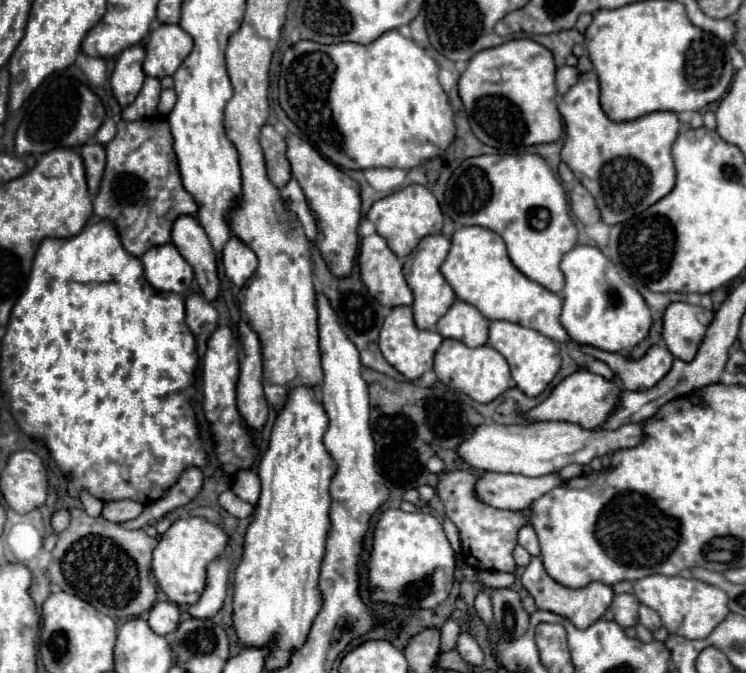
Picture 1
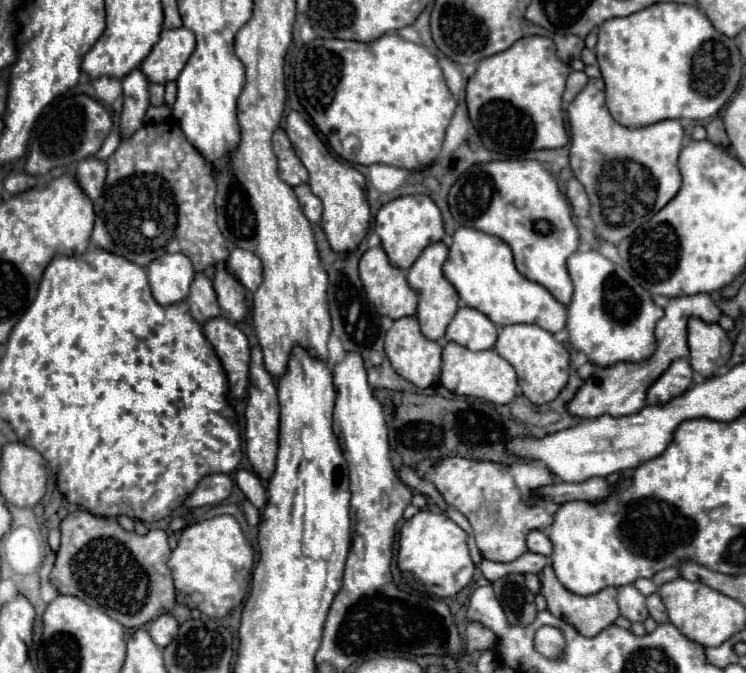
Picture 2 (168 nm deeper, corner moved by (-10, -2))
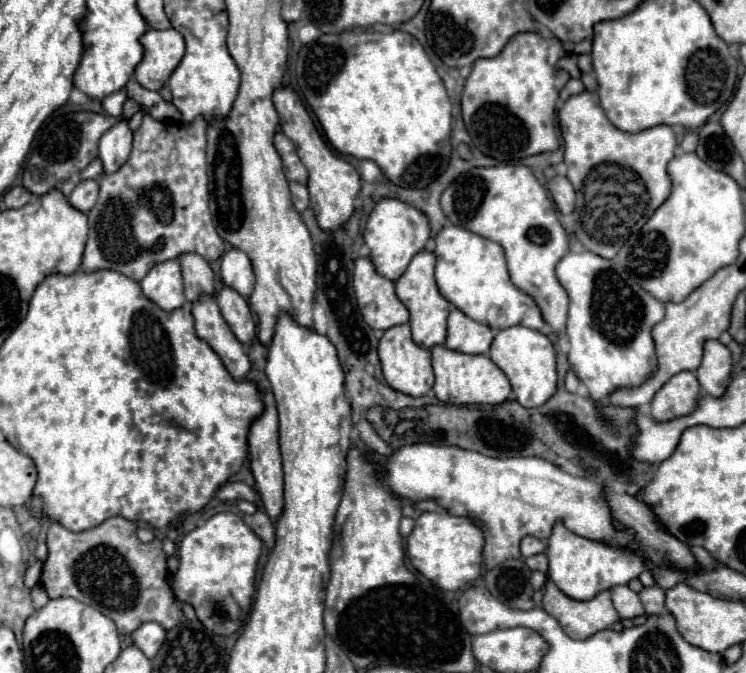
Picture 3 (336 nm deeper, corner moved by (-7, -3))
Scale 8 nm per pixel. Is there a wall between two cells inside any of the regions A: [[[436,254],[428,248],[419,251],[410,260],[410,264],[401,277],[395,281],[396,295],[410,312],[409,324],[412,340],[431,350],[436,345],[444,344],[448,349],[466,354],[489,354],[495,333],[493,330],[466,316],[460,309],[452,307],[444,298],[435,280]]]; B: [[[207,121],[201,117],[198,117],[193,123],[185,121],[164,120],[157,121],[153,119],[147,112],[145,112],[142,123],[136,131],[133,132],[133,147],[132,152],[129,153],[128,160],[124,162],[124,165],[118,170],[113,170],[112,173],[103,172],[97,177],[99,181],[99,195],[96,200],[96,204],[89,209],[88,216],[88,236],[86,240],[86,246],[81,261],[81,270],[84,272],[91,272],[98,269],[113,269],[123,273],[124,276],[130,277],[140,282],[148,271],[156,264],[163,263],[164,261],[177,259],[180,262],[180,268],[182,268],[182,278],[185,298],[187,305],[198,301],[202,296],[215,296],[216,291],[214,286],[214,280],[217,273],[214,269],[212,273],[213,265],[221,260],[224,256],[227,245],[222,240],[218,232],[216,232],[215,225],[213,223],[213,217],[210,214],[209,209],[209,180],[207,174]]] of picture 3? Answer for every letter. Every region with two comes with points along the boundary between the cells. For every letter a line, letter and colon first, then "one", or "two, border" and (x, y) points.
A: two, border (452, 307), (447, 314), (444, 343)
B: two, border (179, 259), (183, 253), (195, 252), (212, 265)

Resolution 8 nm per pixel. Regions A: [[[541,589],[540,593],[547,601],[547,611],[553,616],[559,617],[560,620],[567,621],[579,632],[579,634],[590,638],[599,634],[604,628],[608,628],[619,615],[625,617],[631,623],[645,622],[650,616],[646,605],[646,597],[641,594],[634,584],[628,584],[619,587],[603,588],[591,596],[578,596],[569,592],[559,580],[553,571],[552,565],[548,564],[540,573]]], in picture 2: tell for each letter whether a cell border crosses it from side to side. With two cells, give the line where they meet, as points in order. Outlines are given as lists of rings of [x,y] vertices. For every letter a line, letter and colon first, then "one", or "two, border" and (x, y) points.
A: two, border (616, 587), (615, 598), (620, 614)

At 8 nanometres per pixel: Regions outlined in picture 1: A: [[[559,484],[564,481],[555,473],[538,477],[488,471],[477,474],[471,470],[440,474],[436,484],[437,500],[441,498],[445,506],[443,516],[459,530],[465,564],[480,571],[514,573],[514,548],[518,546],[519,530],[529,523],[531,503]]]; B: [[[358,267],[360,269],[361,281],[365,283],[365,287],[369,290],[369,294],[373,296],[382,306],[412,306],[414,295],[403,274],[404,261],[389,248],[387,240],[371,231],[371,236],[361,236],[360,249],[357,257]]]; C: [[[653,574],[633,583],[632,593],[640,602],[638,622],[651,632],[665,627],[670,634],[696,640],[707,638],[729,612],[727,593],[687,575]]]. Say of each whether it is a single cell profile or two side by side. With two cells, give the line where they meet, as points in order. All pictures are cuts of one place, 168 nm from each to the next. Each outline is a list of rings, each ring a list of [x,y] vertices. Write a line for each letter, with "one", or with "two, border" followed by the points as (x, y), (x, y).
A: two, border (478, 474), (473, 488), (476, 496), (483, 502), (499, 509), (527, 509)
B: one
C: two, border (640, 605), (644, 604), (650, 607), (660, 617), (662, 625)

